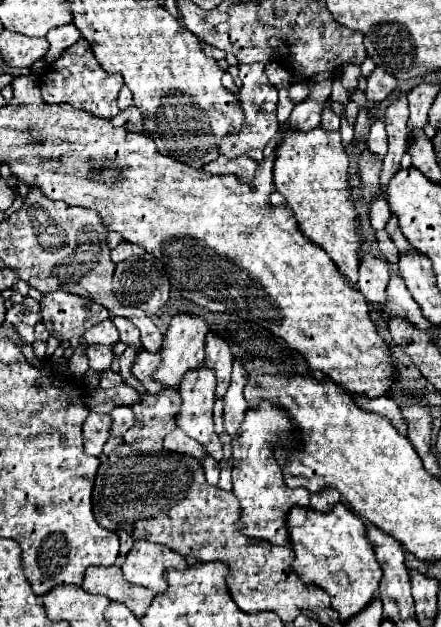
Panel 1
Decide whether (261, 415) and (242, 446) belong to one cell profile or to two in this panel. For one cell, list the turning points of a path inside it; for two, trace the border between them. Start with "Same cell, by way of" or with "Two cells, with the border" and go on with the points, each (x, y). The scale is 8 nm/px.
Same cell, by way of (251, 431)

